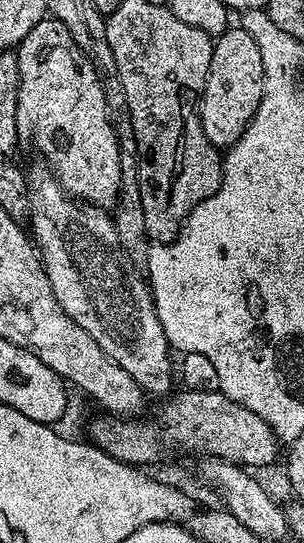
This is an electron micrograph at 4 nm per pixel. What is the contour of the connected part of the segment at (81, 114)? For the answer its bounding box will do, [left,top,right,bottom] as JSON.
[17,16,123,207]

